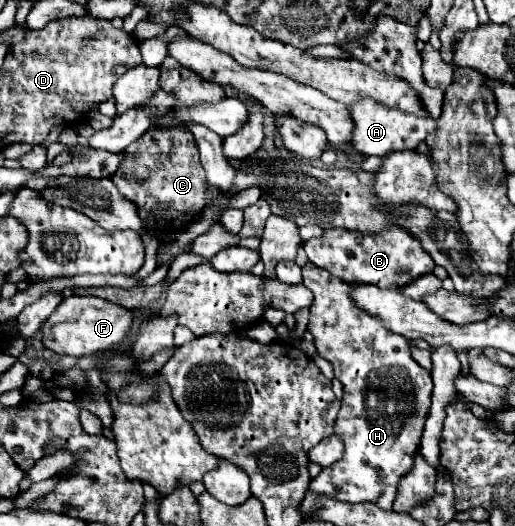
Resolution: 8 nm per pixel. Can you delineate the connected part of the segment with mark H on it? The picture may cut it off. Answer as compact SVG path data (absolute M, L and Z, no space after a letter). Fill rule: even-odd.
M308 262L302 268L302 284L312 290L314 302L310 306L310 322L308 330L314 336L314 344L318 354L334 366L334 376L344 384L342 408L336 418L334 434L344 442L344 456L310 482L310 490L316 494L326 494L344 502L374 502L382 510L392 510L392 504L398 496L398 482L412 470L422 428L430 410L430 394L432 394L432 374L422 368L410 354L410 342L404 336L396 336L396 332L388 332L376 316L368 316L362 308L356 308L348 288L350 284L324 272L324 268L316 268L316 264Z

